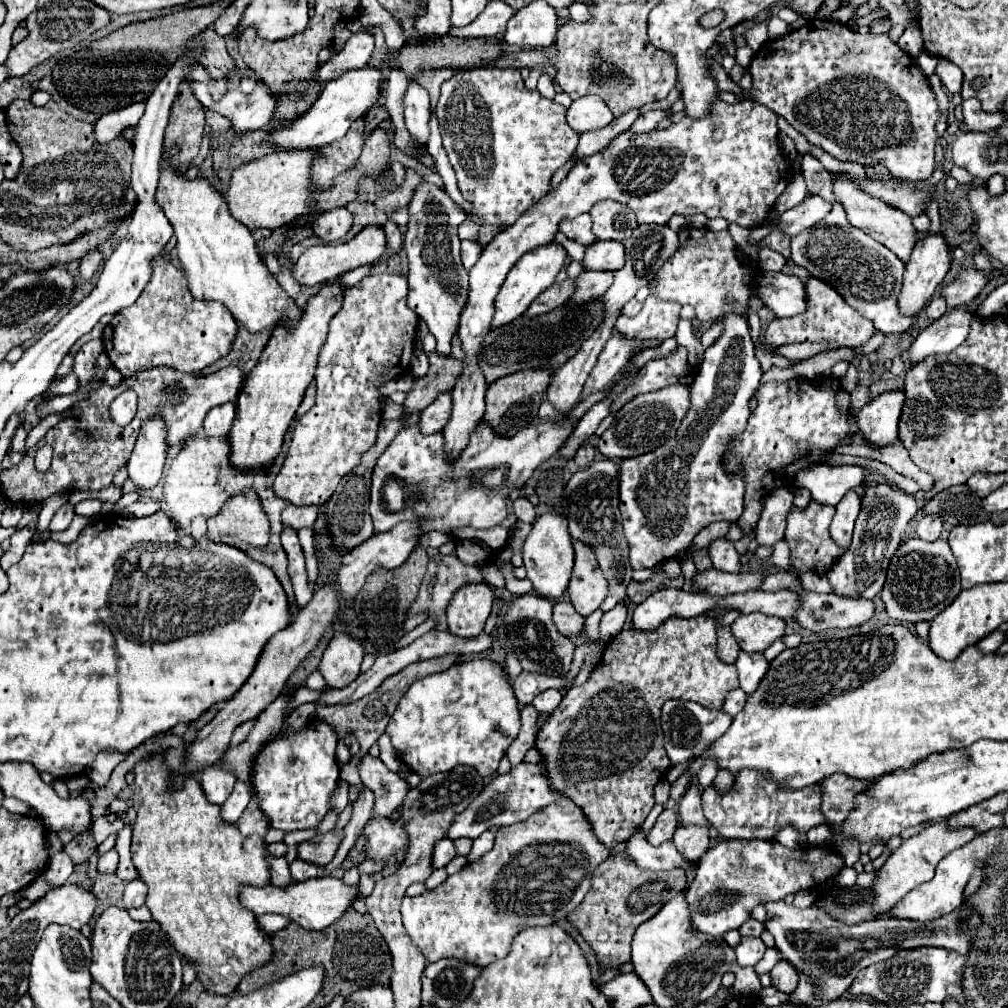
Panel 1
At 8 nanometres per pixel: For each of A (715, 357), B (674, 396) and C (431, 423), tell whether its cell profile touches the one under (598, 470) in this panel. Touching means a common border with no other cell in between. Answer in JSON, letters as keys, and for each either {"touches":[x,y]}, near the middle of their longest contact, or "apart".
{"A":{"touches":[620,513]},"B":{"touches":[609,458]},"C":"apart"}

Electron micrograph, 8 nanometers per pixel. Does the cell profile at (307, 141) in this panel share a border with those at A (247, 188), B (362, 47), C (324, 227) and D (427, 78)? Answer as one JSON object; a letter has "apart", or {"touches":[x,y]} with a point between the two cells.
{"A":{"touches":[298,149]},"B":{"touches":[344,72]},"C":"apart","D":"apart"}

